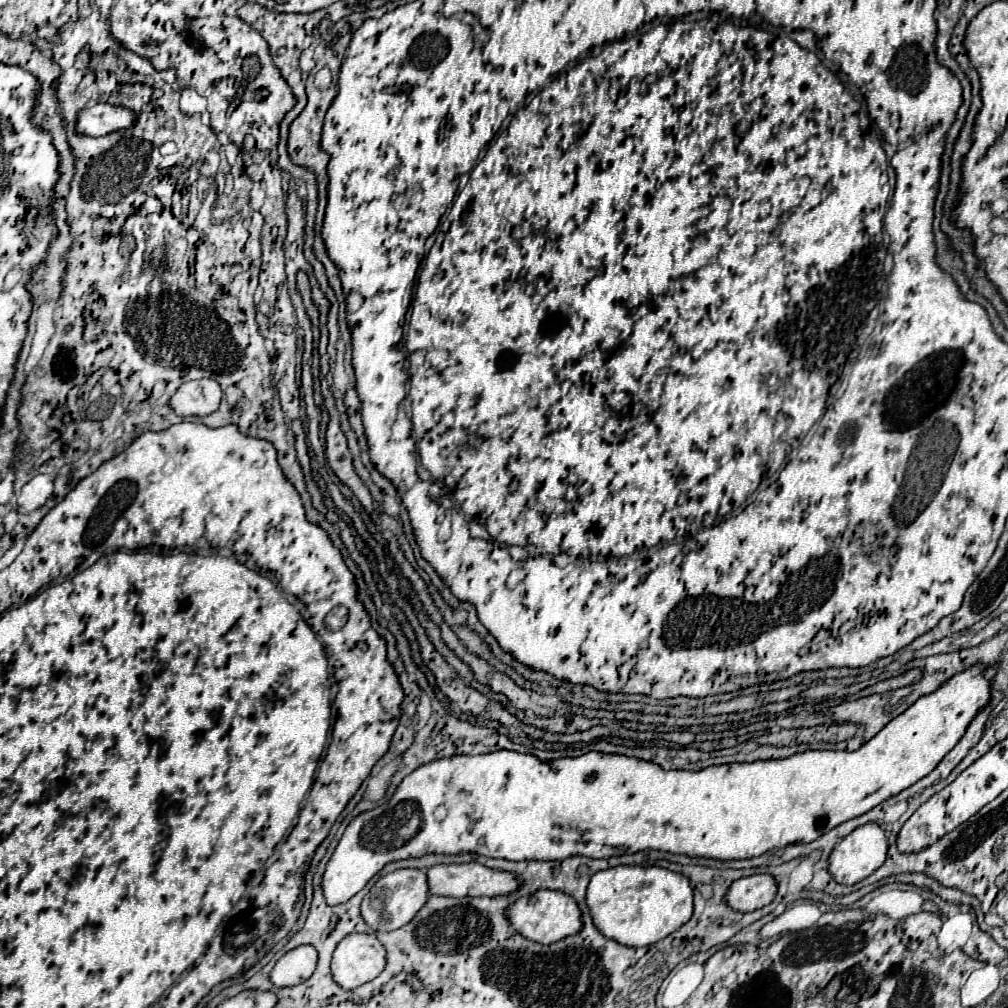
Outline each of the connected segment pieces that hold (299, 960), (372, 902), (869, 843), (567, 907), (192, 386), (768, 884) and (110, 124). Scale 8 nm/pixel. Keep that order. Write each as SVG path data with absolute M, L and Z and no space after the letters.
M298 946L298 948L286 952L276 962L276 966L270 974L270 980L278 988L296 986L314 974L316 962L318 962L318 952L314 946Z
M396 870L392 874L382 876L370 892L362 900L362 918L374 932L392 932L402 926L406 926L418 910L428 902L430 890L428 890L428 878L426 870Z
M868 822L834 846L828 868L836 882L856 884L884 864L886 852L888 844L882 826Z
M540 890L532 894L530 898L520 898L508 908L508 920L512 926L526 936L528 940L534 940L538 944L554 944L558 940L564 940L568 936L574 936L582 930L582 912L576 904L576 900L564 892L558 890Z
M212 378L188 380L170 398L170 408L178 416L206 416L220 406L222 390Z
M754 874L740 878L728 890L728 904L738 912L752 912L770 904L776 896L776 880L772 874Z
M98 102L90 110L82 110L76 130L86 136L104 136L116 130L126 130L136 124L136 114L130 108Z

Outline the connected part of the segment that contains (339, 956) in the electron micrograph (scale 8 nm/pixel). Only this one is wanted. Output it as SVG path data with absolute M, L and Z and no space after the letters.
M348 934L332 958L332 976L346 988L354 990L374 980L386 966L386 950L374 934Z

